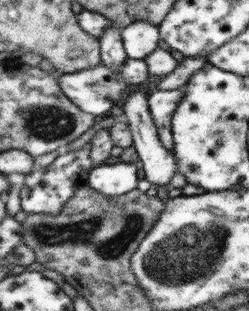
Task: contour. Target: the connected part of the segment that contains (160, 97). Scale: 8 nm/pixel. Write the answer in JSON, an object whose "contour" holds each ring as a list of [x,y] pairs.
{"contour":[[[185,85],[173,90],[161,89],[148,95],[149,113],[155,121],[157,134],[163,146],[170,151],[173,150],[173,137],[170,132],[171,118],[183,96],[185,96]]]}

